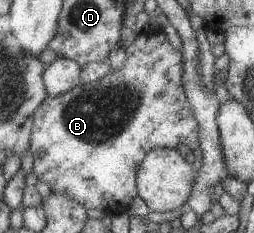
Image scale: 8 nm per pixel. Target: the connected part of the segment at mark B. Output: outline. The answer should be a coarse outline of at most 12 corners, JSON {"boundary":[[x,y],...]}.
{"boundary":[[183,56],[123,67],[36,109],[33,173],[110,215],[154,147],[199,148]]}

